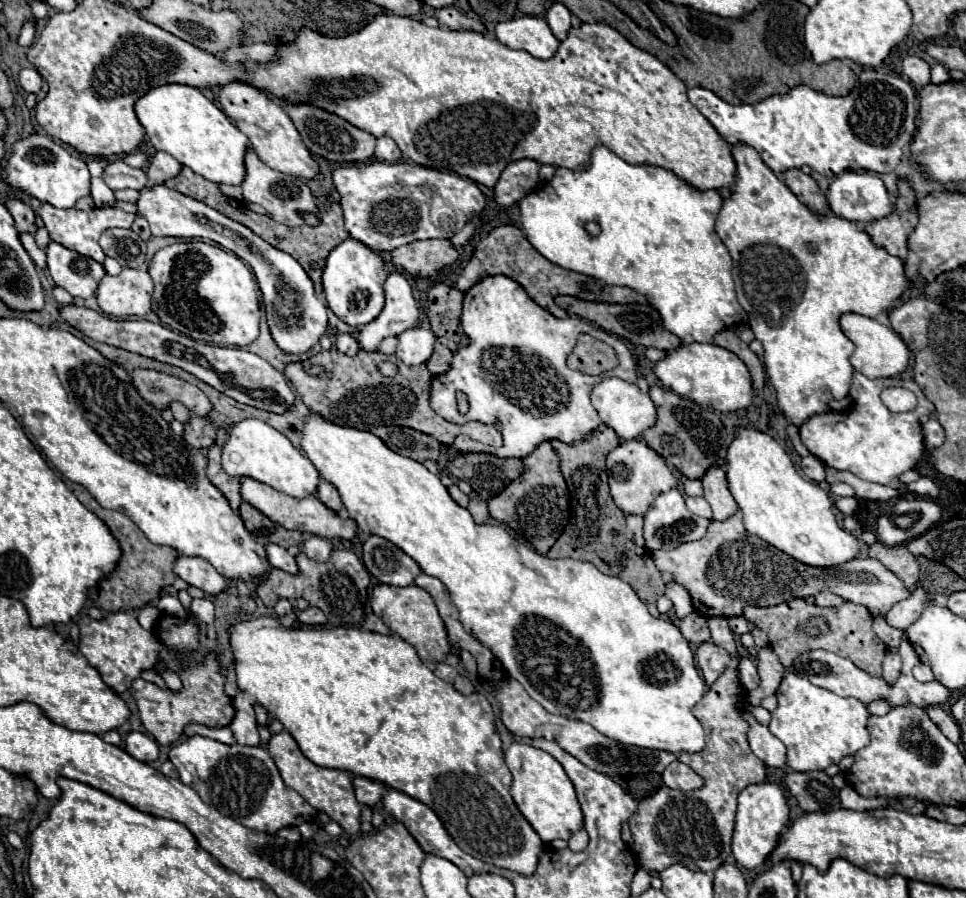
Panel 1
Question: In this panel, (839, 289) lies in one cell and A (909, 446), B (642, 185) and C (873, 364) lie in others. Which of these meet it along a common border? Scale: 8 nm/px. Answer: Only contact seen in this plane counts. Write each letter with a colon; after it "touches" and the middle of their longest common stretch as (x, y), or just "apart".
A: touches (813, 416)
B: touches (731, 260)
C: touches (849, 338)

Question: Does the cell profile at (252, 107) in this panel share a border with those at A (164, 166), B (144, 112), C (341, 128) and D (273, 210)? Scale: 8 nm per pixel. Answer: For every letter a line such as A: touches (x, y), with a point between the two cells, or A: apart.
A: apart
B: touches (234, 123)
C: touches (297, 131)
D: touches (274, 168)

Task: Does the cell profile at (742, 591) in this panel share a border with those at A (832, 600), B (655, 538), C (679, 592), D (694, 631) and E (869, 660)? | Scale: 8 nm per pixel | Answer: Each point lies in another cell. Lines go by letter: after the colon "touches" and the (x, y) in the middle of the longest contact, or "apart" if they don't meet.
A: touches (832, 592)
B: touches (684, 542)
C: touches (687, 592)
D: touches (700, 614)
E: touches (771, 606)

